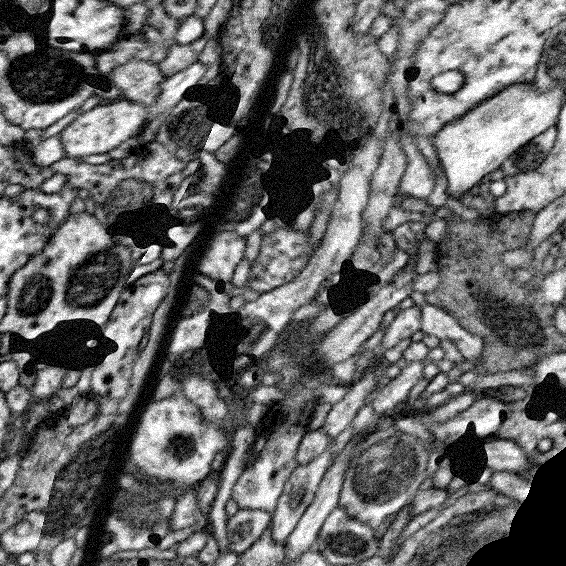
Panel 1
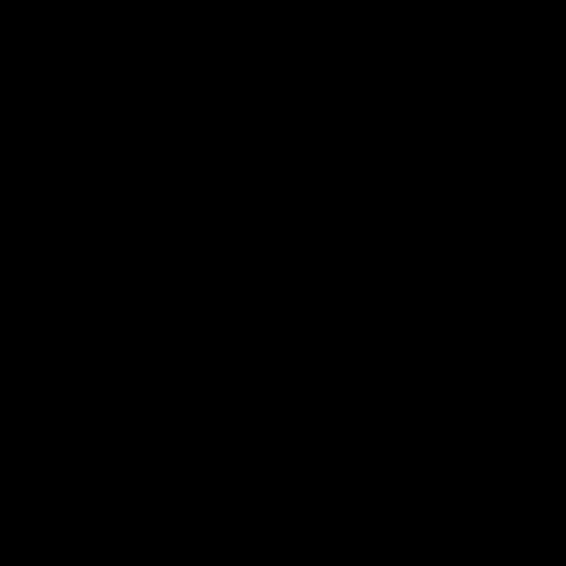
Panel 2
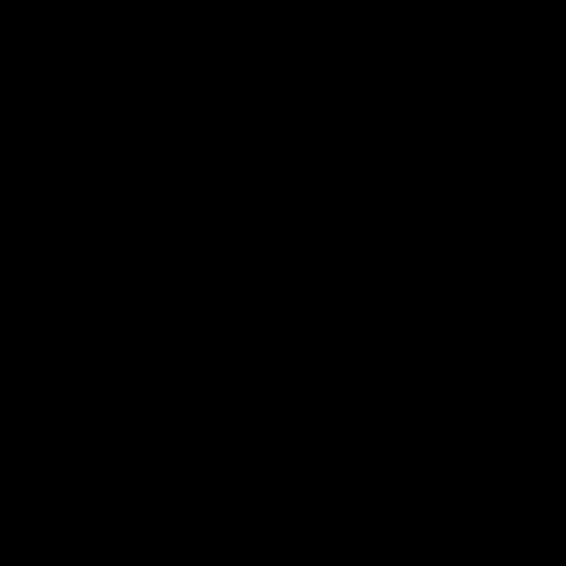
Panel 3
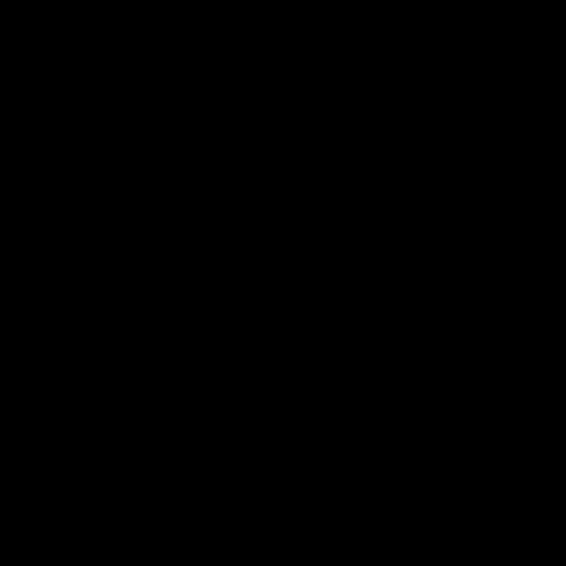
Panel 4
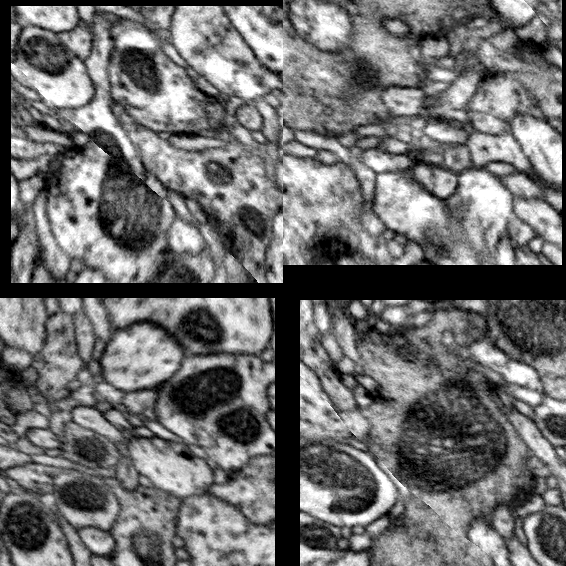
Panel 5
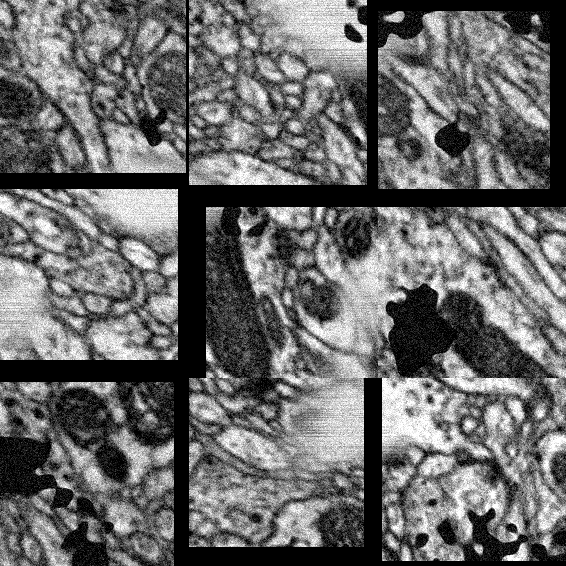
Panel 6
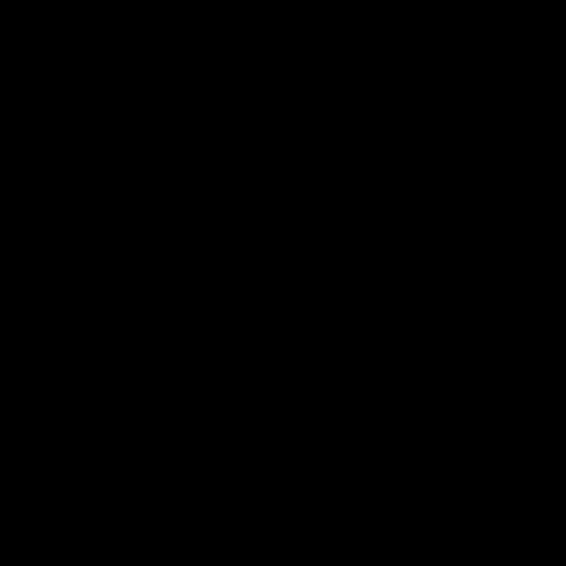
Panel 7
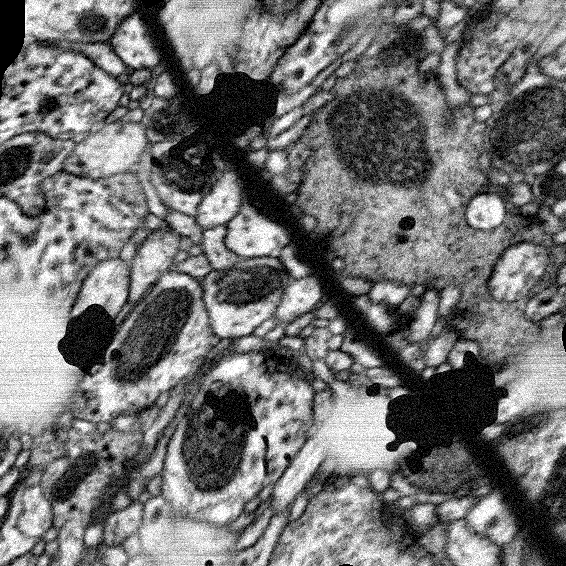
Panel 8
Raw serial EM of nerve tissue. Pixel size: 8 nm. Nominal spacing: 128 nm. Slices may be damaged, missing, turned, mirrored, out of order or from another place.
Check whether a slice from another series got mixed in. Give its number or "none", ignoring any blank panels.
none

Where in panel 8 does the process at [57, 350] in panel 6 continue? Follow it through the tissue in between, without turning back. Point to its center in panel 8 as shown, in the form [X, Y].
[303, 294]

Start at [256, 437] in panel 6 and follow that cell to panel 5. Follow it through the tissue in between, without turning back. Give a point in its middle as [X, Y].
[171, 466]

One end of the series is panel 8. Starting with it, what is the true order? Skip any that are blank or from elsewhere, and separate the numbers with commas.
8, 5, 1, 6

